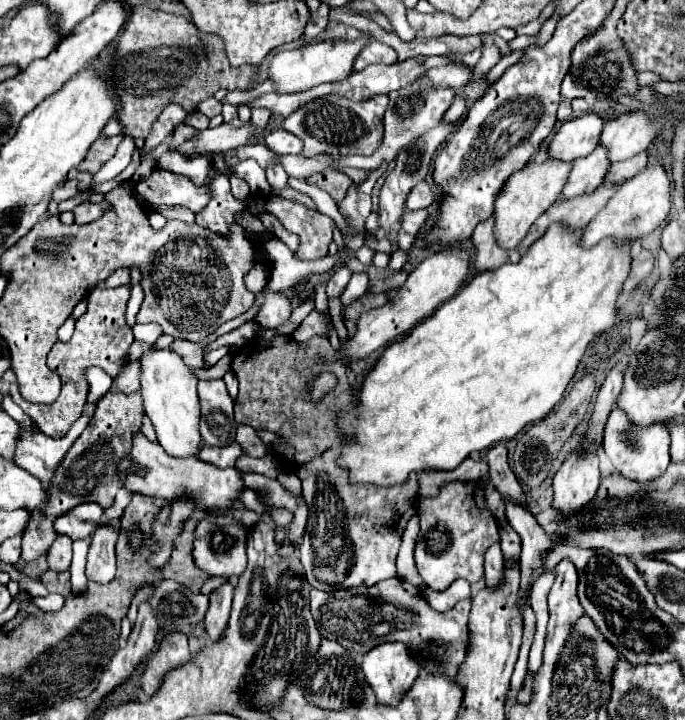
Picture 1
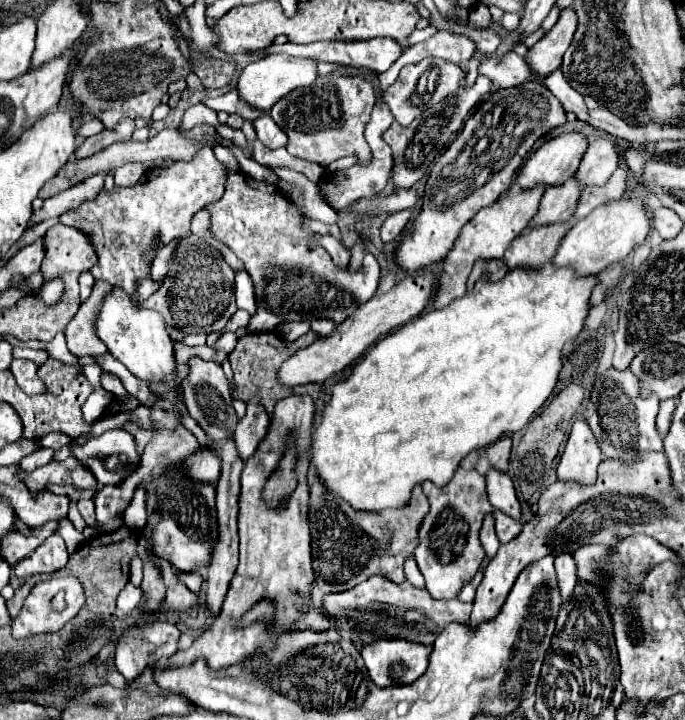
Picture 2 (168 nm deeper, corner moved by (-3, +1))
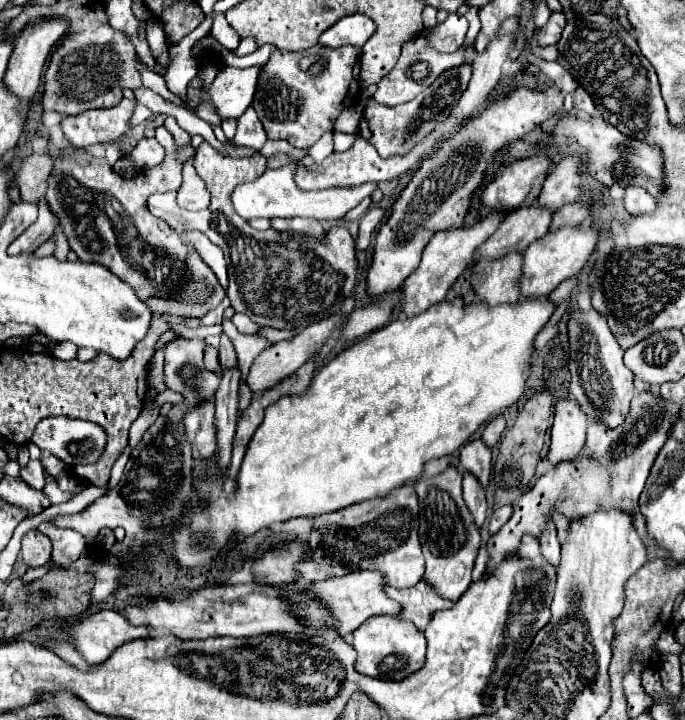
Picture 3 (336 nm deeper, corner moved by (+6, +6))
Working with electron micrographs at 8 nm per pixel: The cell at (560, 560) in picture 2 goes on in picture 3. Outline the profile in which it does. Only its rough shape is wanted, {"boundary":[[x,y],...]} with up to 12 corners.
{"boundary":[[556,527],[540,535],[540,549],[552,567],[560,565],[560,541]]}

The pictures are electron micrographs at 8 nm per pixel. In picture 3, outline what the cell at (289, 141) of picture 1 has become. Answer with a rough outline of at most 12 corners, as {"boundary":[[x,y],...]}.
{"boundary":[[252,107],[238,117],[234,145],[260,151],[268,141]]}

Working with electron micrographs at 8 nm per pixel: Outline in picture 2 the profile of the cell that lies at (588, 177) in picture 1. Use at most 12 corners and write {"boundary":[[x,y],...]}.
{"boundary":[[581,186],[547,188],[529,226],[569,222]]}

